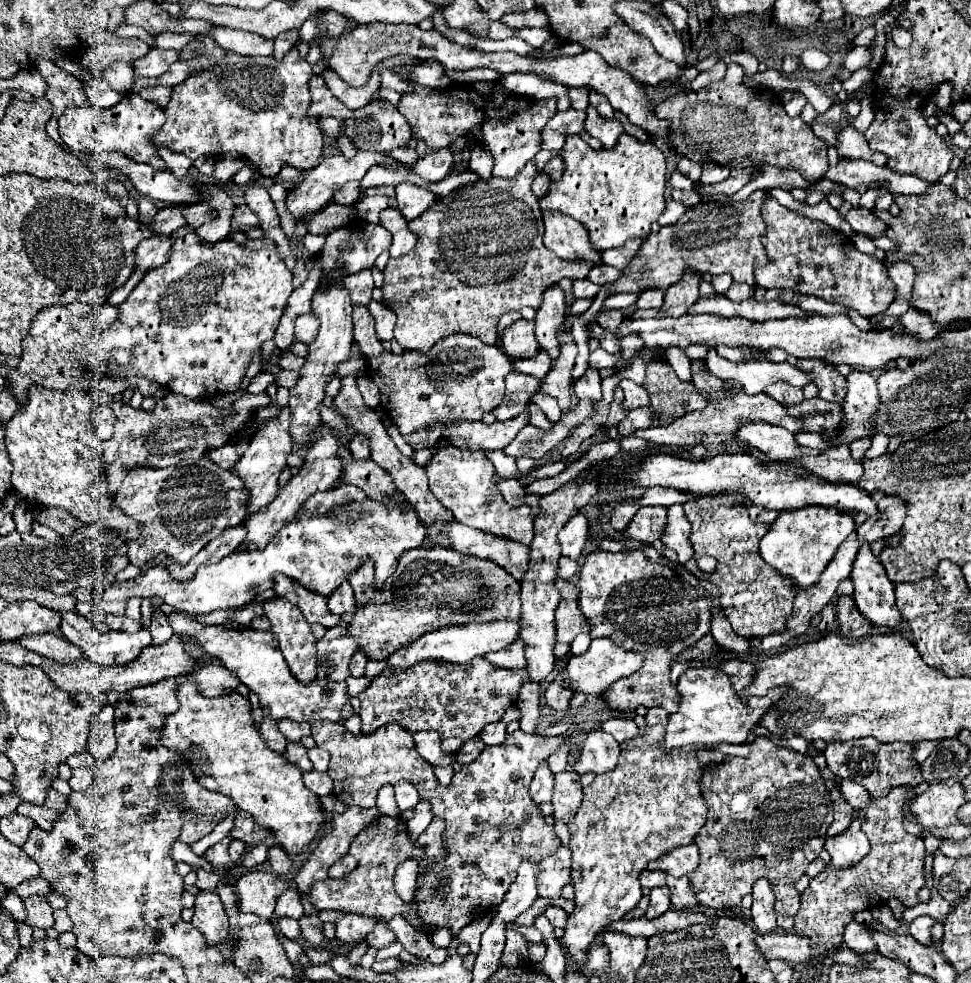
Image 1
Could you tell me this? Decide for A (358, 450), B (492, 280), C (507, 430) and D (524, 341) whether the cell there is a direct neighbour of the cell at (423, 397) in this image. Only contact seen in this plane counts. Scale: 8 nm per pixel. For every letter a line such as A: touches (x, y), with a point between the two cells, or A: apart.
A: apart
B: touches (451, 335)
C: touches (458, 421)
D: touches (504, 352)

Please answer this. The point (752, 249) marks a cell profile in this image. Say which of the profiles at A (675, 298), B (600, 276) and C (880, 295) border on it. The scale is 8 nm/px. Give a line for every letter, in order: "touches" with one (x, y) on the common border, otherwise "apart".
A: touches (682, 278)
B: touches (612, 281)
C: touches (761, 241)

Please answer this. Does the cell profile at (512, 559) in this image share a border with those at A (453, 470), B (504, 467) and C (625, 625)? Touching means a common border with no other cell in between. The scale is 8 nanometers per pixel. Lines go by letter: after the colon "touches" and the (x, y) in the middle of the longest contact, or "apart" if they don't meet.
A: touches (490, 532)
B: apart
C: apart

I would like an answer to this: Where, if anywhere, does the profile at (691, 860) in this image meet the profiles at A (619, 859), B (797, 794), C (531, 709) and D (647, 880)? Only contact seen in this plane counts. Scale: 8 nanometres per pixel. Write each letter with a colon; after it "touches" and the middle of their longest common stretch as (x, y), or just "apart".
A: touches (668, 852)
B: touches (698, 862)
C: apart
D: touches (657, 869)

